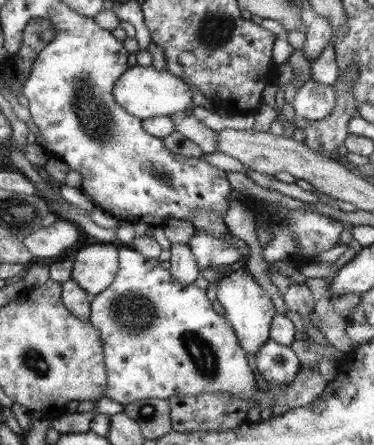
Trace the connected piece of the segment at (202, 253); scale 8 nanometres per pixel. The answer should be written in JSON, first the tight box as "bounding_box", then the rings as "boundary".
{"bounding_box":[188,229,241,270],"boundary":[[[196,229],[188,245],[191,247],[199,268],[222,270],[223,266],[235,264],[241,256],[233,243],[205,229]]]}

